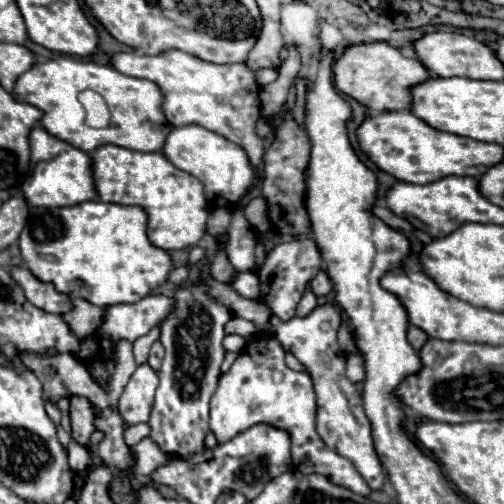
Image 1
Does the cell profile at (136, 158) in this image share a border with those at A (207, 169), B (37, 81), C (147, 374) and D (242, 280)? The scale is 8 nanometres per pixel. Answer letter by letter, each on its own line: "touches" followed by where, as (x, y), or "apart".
A: touches (187, 173)
B: touches (125, 147)
C: apart
D: apart

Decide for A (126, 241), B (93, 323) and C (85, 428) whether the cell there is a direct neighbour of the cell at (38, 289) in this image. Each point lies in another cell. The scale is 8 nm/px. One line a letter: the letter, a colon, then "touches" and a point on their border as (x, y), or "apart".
A: touches (47, 282)
B: touches (71, 309)
C: apart

